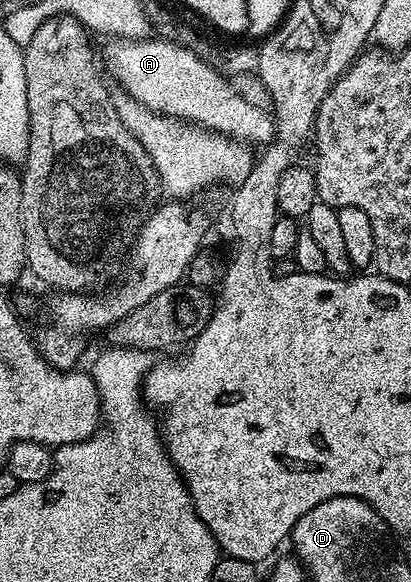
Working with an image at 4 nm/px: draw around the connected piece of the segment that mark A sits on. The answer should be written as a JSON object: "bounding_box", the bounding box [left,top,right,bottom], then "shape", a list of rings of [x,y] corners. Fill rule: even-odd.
{"bounding_box":[105,38,275,146],"shape":[[[162,38],[120,40],[111,42],[107,48],[105,68],[123,87],[122,91],[144,104],[150,112],[161,116],[174,116],[189,124],[198,124],[230,136],[248,145],[266,146],[275,139],[275,121],[259,108],[254,108],[243,96],[235,96],[224,73],[201,62],[197,54],[185,50],[180,44]]]}

